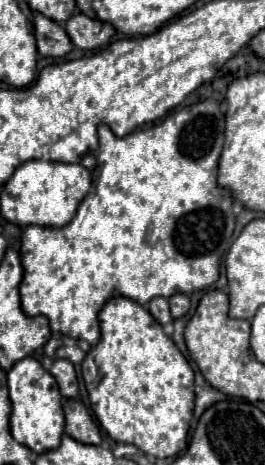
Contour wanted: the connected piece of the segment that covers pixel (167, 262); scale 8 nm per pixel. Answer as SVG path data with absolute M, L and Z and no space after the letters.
M214 100L198 102L190 108L182 108L170 116L166 116L160 124L154 124L144 130L136 130L124 138L116 138L112 130L106 124L98 126L100 151L97 155L96 168L92 170L92 188L88 196L80 202L78 212L70 224L64 228L44 228L44 226L28 226L22 234L22 246L20 246L20 260L24 268L24 278L20 284L20 296L22 296L22 310L26 316L46 316L50 330L66 334L76 340L86 340L90 346L94 346L100 338L100 326L98 326L98 312L100 308L116 296L126 296L142 306L146 306L152 298L162 296L170 298L174 294L192 294L198 290L204 290L212 286L220 276L220 260L224 252L228 250L232 242L234 232L234 214L232 214L232 196L230 192L218 188L216 184L216 172L218 172L218 158L222 152L224 142L224 114L220 110L220 104Z

